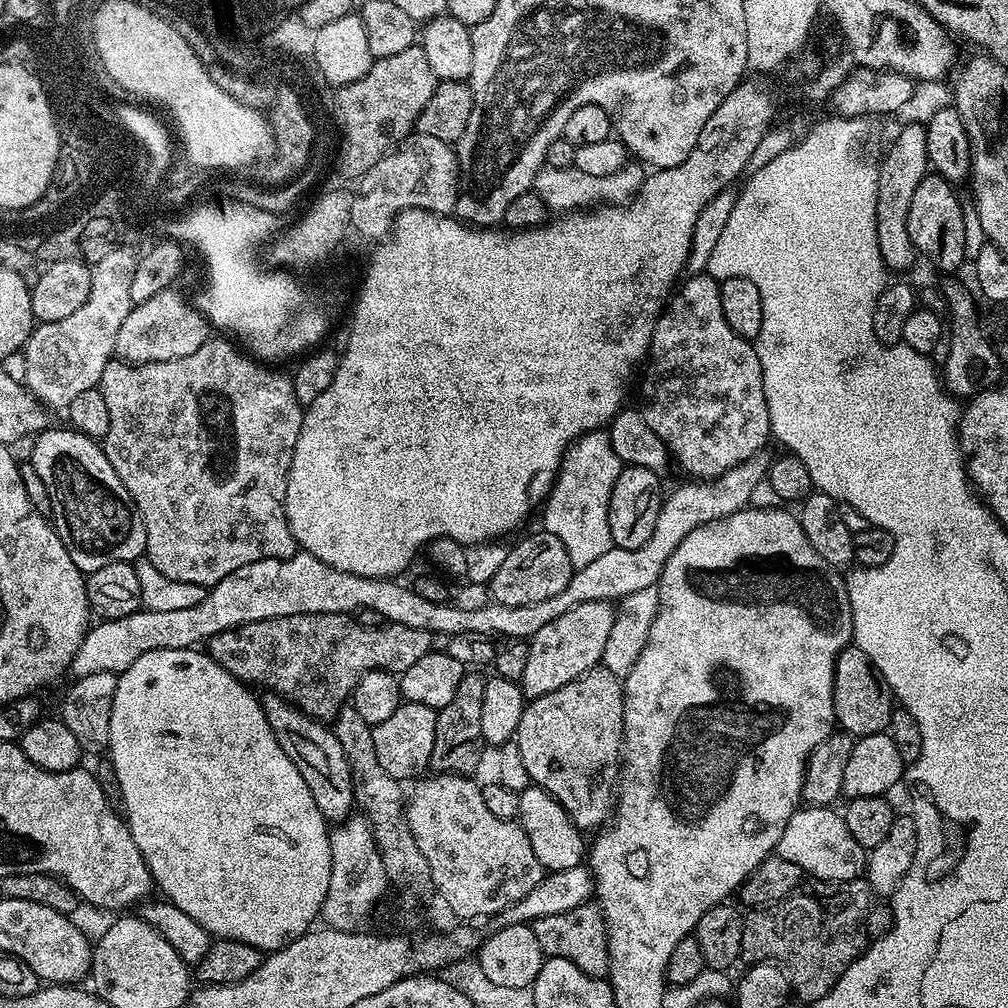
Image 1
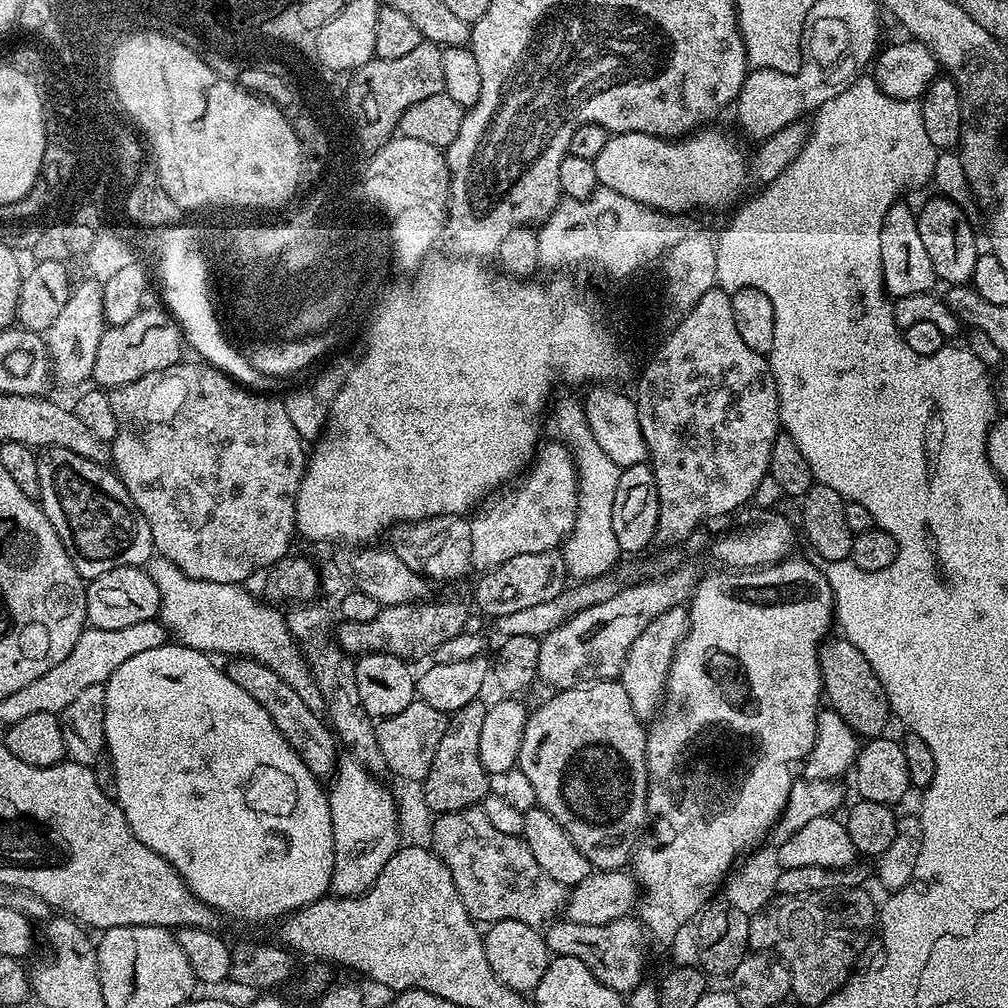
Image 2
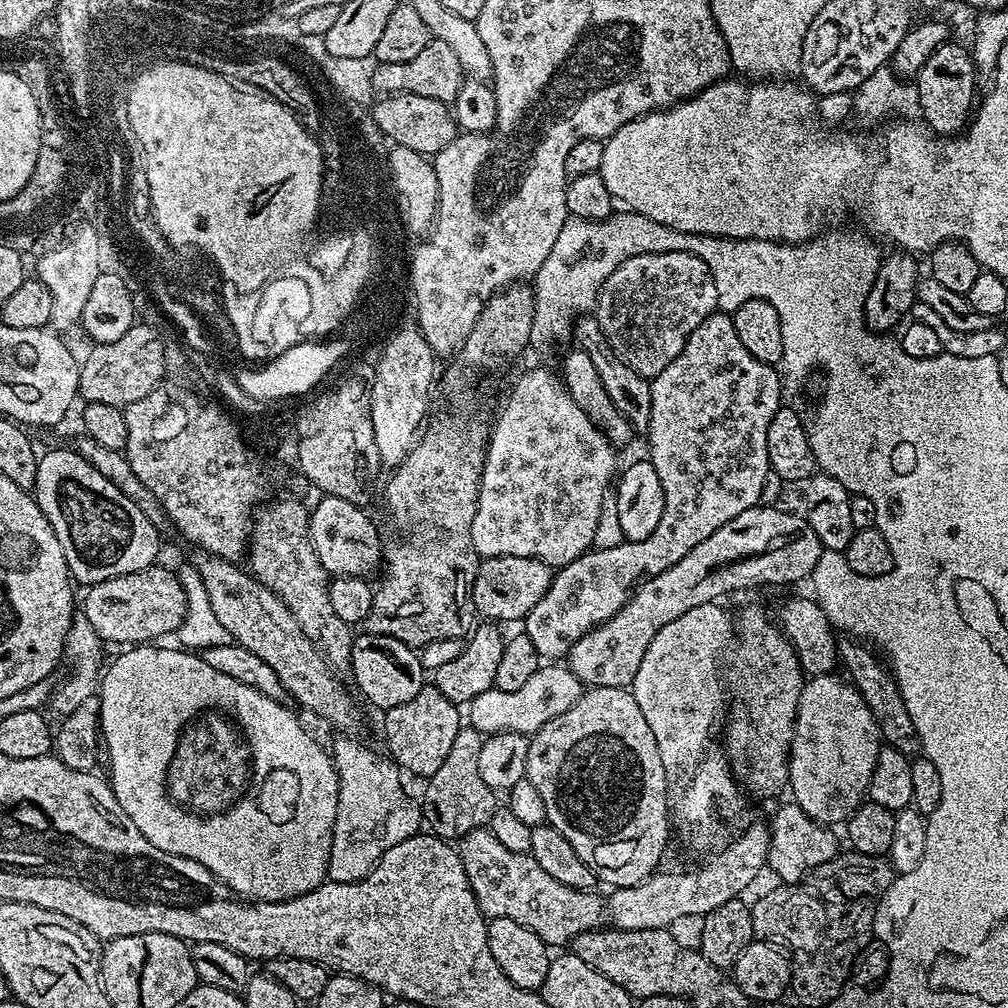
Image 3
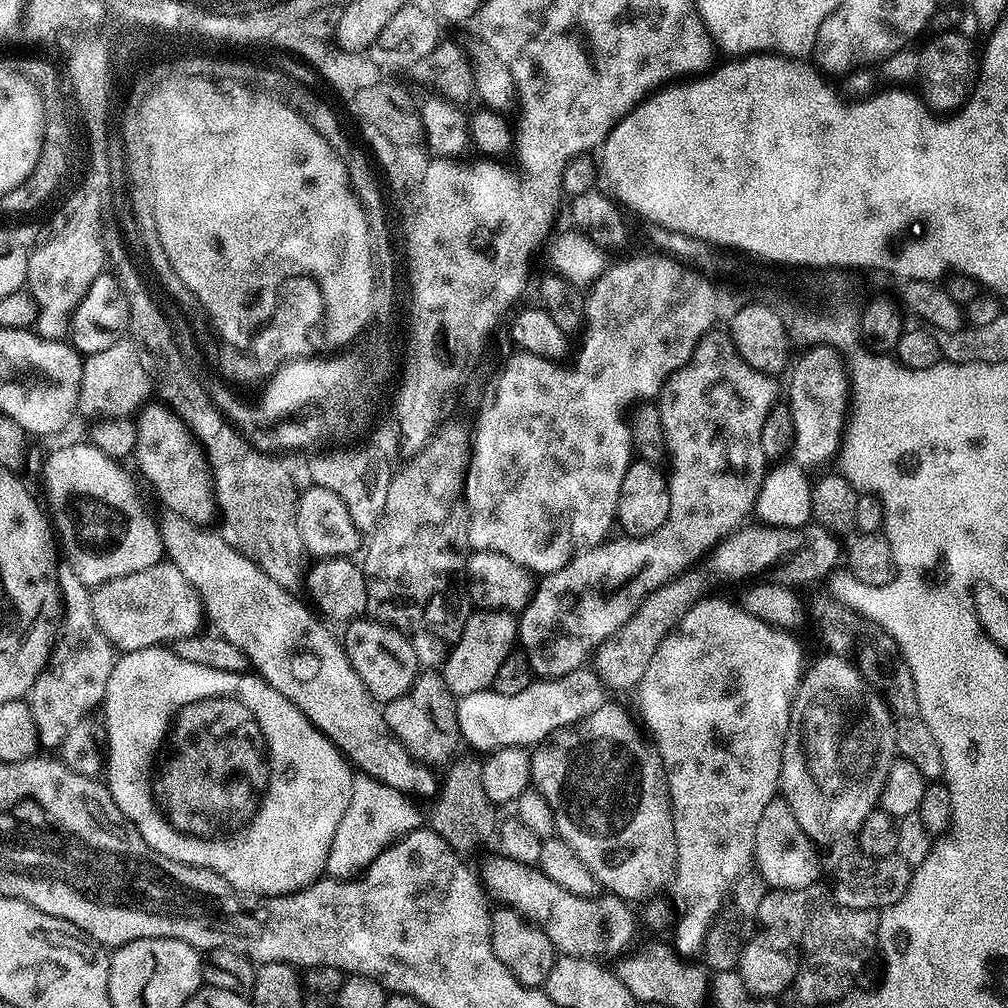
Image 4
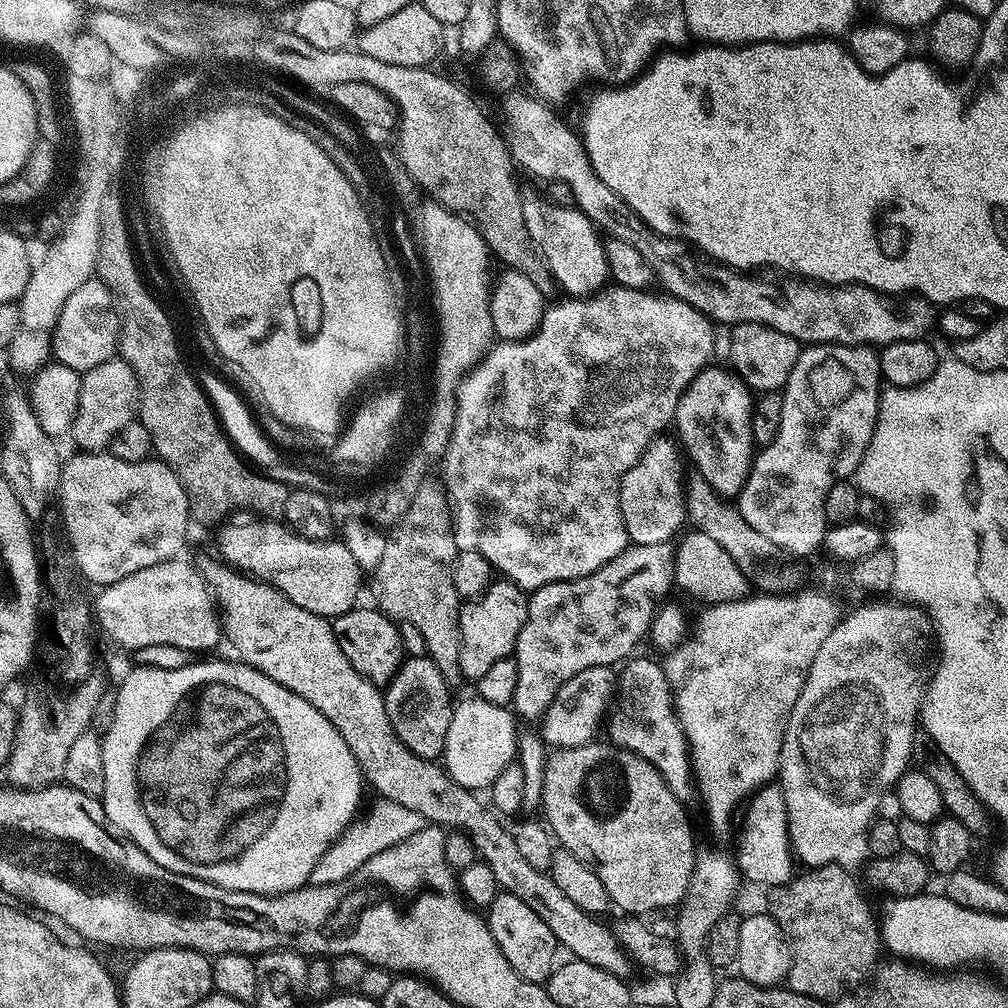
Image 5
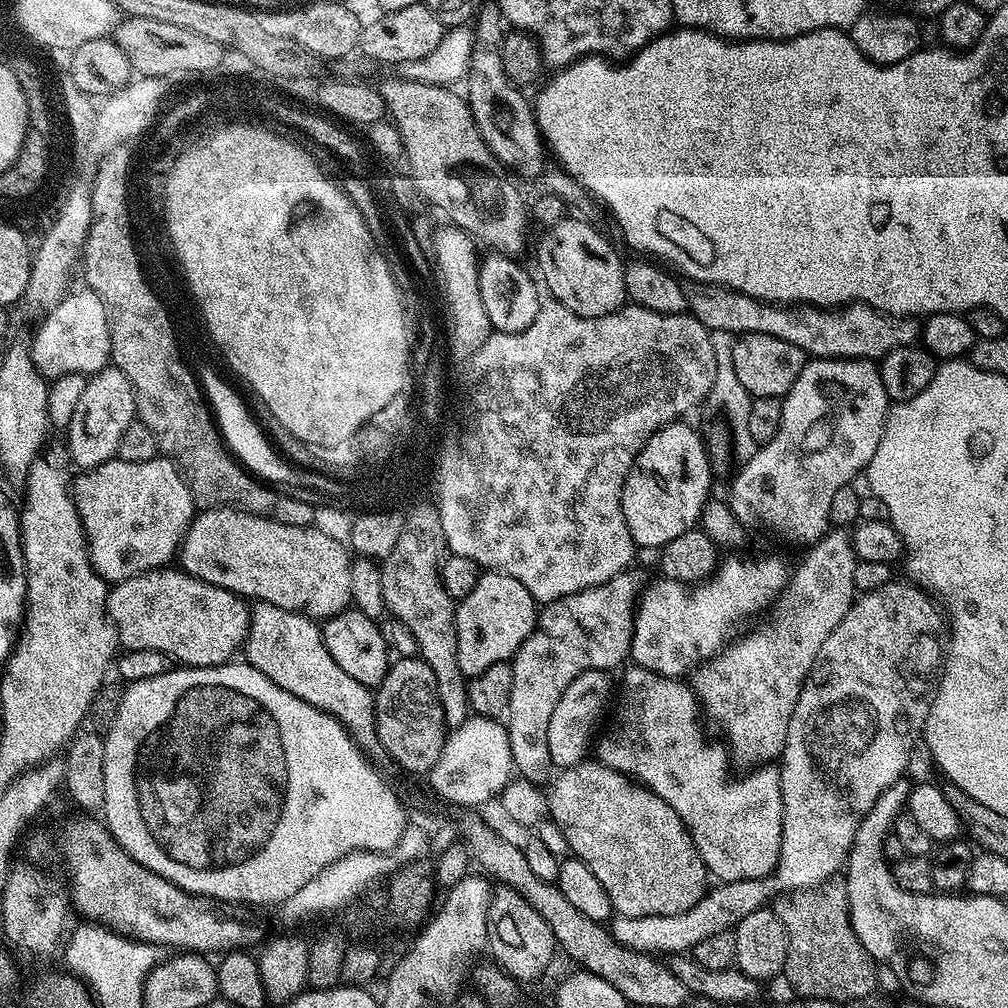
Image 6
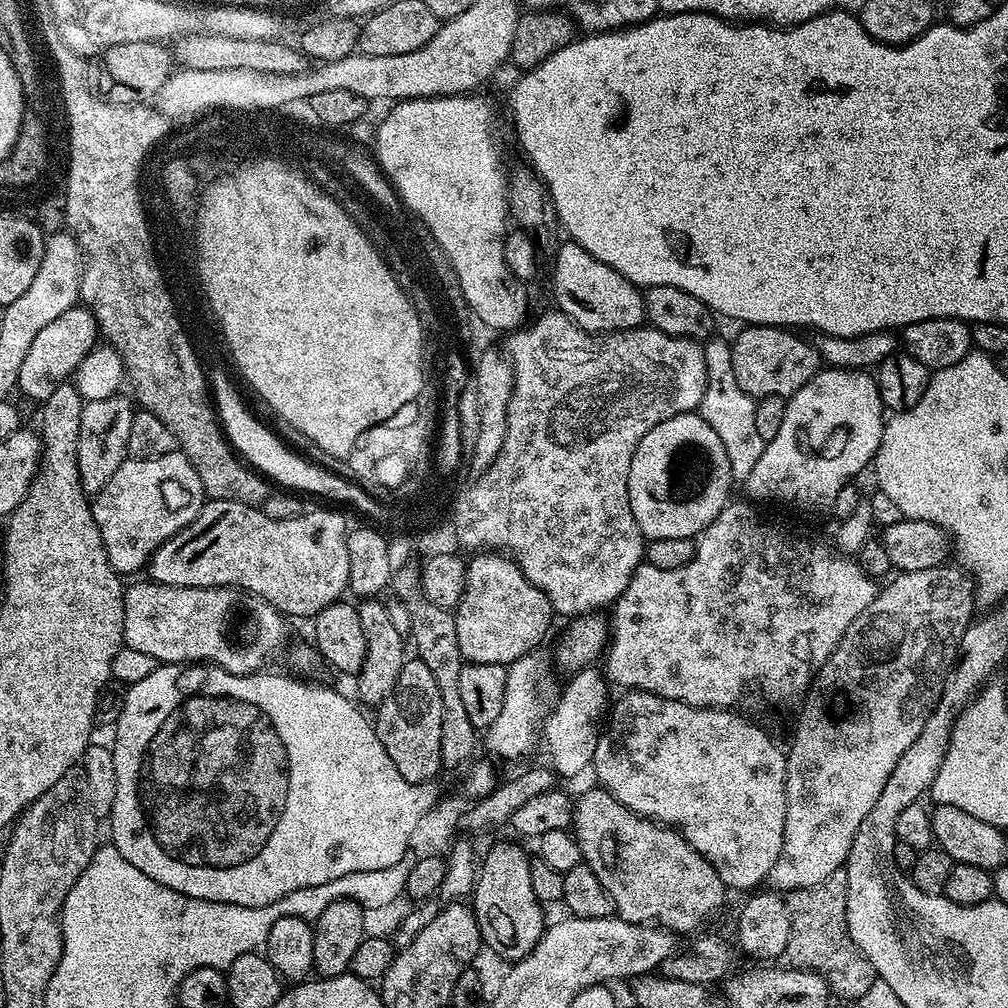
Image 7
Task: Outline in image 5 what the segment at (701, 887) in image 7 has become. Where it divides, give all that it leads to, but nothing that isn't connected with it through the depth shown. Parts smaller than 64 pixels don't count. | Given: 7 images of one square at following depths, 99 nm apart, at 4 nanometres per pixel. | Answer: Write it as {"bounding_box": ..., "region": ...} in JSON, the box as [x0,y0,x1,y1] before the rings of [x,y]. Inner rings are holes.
{"bounding_box":[541,742,698,914],"region":[[[593,742],[574,746],[573,748],[557,748],[547,753],[545,762],[545,780],[542,786],[541,798],[542,816],[546,821],[553,837],[564,847],[574,854],[574,858],[582,858],[598,878],[602,878],[602,886],[606,886],[606,894],[613,905],[616,904],[624,914],[644,914],[640,912],[656,912],[659,908],[675,909],[683,901],[685,894],[688,892],[688,883],[692,877],[693,866],[696,865],[698,847],[692,841],[692,824],[688,821],[688,816],[684,813],[684,808],[680,805],[681,797],[677,793],[668,789],[668,783],[662,778],[662,774],[648,760],[643,760],[638,754],[629,752],[627,748],[621,748],[618,744],[611,742]]]}

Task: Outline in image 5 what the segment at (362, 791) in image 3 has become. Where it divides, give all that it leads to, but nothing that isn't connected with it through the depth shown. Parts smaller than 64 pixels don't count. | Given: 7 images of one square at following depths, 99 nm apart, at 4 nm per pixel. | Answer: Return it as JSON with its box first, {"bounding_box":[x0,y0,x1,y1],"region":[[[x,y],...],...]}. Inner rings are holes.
{"bounding_box":[311,798,426,884],"region":[[[383,798],[375,802],[377,804],[364,817],[361,815],[353,819],[340,837],[333,844],[329,844],[326,854],[318,858],[318,866],[314,866],[311,883],[333,884],[347,880],[355,874],[358,866],[374,858],[374,854],[382,854],[382,850],[410,838],[410,834],[426,827],[422,814],[414,814],[414,810],[406,810],[406,806],[398,806],[398,802],[390,802]]]}

